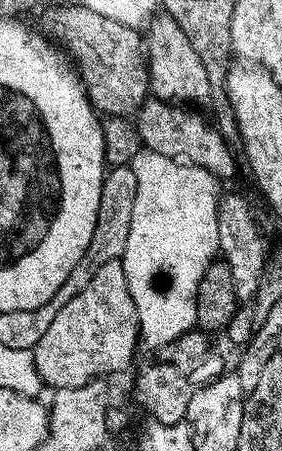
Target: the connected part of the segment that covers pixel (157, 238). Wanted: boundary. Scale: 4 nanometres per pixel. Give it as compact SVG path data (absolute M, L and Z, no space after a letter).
M142 150L139 154L135 154L131 165L135 170L135 182L137 189L135 190L135 206L131 210L131 234L127 234L127 246L125 253L121 255L121 265L125 271L127 278L127 286L131 290L131 298L135 302L135 310L137 311L137 321L141 327L140 343L145 344L150 350L156 350L167 346L171 342L175 342L184 332L194 331L197 323L197 291L199 290L199 282L203 278L203 274L207 270L207 266L213 263L218 255L219 249L219 222L217 221L217 202L219 199L219 191L217 192L218 177L209 172L206 168L200 168L194 164L182 164L180 160L172 160L163 154L155 154L148 150Z

